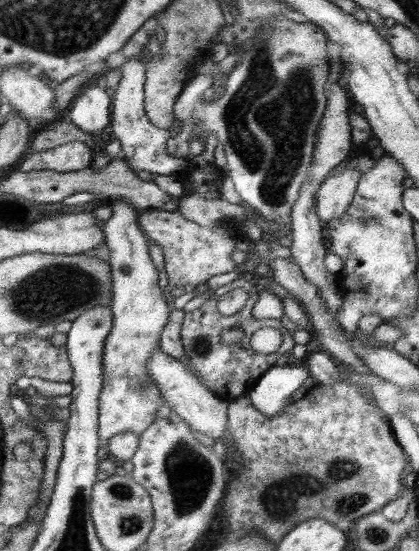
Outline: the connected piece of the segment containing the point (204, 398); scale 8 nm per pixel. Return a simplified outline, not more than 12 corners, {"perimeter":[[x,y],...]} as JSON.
{"perimeter":[[159,348],[148,374],[190,429],[221,438],[229,401]]}

